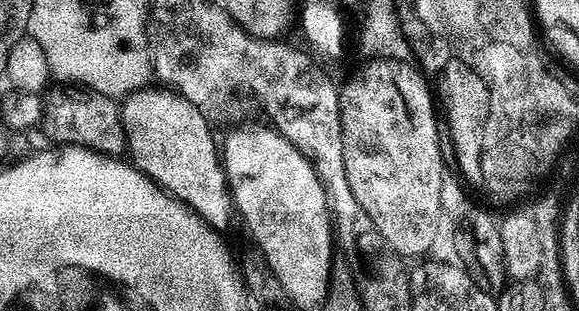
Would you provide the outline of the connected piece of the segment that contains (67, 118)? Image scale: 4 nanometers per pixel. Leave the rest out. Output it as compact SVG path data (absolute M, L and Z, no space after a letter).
M69 83L54 88L45 94L40 126L47 133L51 143L58 147L83 145L86 149L105 153L108 157L121 158L127 152L126 136L122 126L122 111L115 98L100 95L100 91L84 89Z

